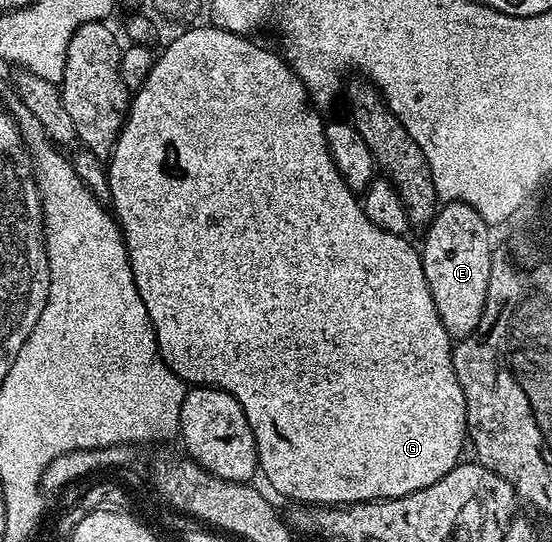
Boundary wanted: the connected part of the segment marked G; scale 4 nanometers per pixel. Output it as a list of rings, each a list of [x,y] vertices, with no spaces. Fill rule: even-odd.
[[[202,23],[197,27],[186,27],[170,44],[167,44],[154,59],[154,66],[144,79],[144,83],[133,94],[129,110],[126,114],[126,122],[118,136],[118,142],[114,145],[114,152],[108,158],[110,164],[110,201],[112,212],[118,222],[118,228],[122,231],[122,238],[126,244],[126,254],[132,267],[132,279],[136,283],[136,291],[140,291],[140,299],[144,299],[144,307],[150,316],[150,322],[156,335],[158,353],[164,359],[164,363],[177,377],[194,387],[214,387],[223,389],[228,395],[232,395],[240,403],[248,423],[252,427],[252,435],[256,439],[256,451],[258,452],[258,469],[266,476],[266,481],[282,497],[291,497],[294,503],[305,503],[310,507],[345,507],[356,505],[363,501],[381,501],[383,497],[403,497],[412,491],[420,491],[432,487],[448,471],[452,471],[463,460],[462,444],[468,441],[466,427],[466,404],[464,403],[464,391],[460,387],[460,379],[456,379],[454,370],[454,351],[449,339],[449,331],[441,322],[437,314],[436,305],[432,299],[432,291],[428,287],[428,281],[424,275],[421,252],[403,234],[390,234],[372,223],[372,219],[365,214],[363,202],[359,194],[352,192],[348,183],[342,177],[342,172],[336,167],[336,163],[330,154],[330,148],[326,142],[326,125],[317,108],[312,104],[310,91],[305,83],[294,74],[293,69],[277,52],[265,49],[262,45],[250,41],[249,36],[232,31],[219,29],[213,23]]]

